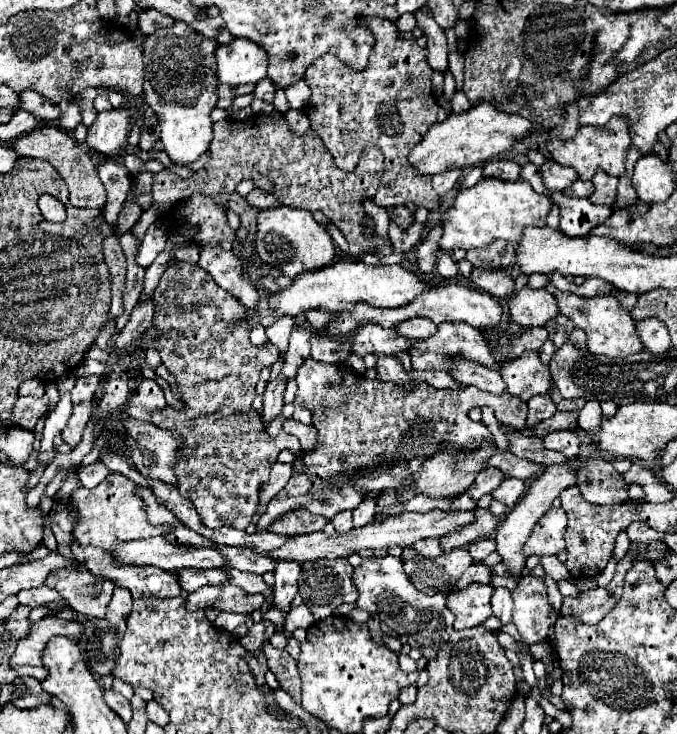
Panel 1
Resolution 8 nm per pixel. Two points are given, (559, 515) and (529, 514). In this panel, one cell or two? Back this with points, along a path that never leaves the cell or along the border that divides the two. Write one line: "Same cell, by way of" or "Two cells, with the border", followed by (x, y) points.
Two cells, with the border (526, 557), (523, 552), (523, 546), (527, 538), (531, 535), (535, 524), (541, 519), (541, 516), (552, 507)

